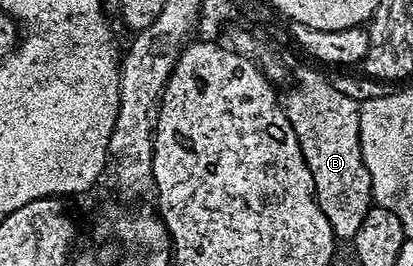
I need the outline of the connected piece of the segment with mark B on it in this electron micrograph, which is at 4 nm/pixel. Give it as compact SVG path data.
M308 67L296 71L296 84L286 95L288 120L300 142L302 157L314 177L316 200L330 221L330 229L337 240L351 241L354 233L362 226L366 213L374 206L370 169L362 161L362 145L358 125L360 103L334 89L329 76L319 75Z

